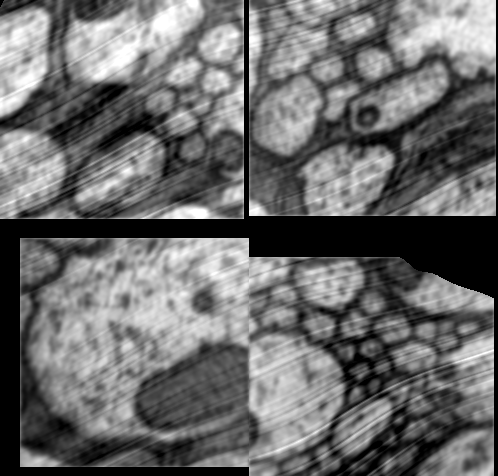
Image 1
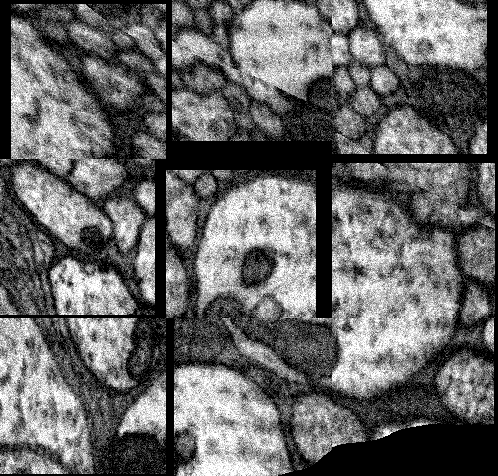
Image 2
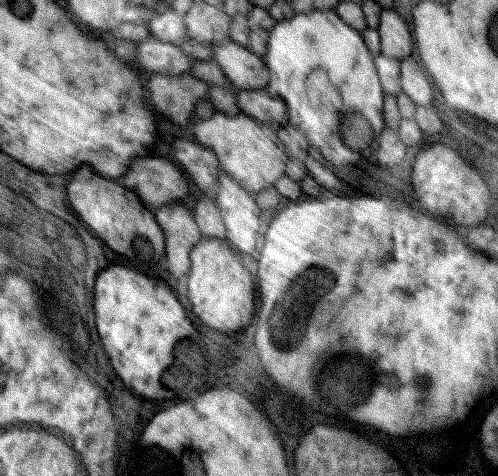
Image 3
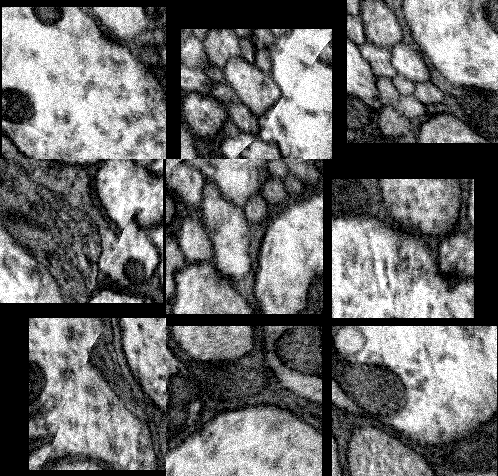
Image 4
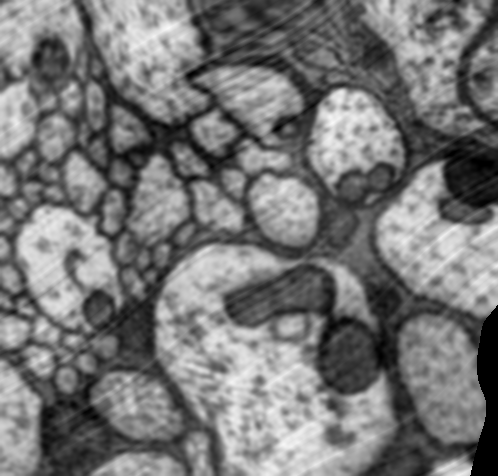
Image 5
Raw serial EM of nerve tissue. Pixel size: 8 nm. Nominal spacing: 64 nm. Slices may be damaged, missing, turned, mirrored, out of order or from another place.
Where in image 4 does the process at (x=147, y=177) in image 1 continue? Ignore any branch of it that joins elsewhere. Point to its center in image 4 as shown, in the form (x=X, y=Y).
(x=418, y=191)

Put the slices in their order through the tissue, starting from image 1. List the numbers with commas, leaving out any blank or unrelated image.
1, 2, 4, 5, 3

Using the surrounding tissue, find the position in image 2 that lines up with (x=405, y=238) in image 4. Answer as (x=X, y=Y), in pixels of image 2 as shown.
(x=372, y=195)

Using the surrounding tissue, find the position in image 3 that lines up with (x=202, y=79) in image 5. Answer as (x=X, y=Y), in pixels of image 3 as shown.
(x=85, y=173)

